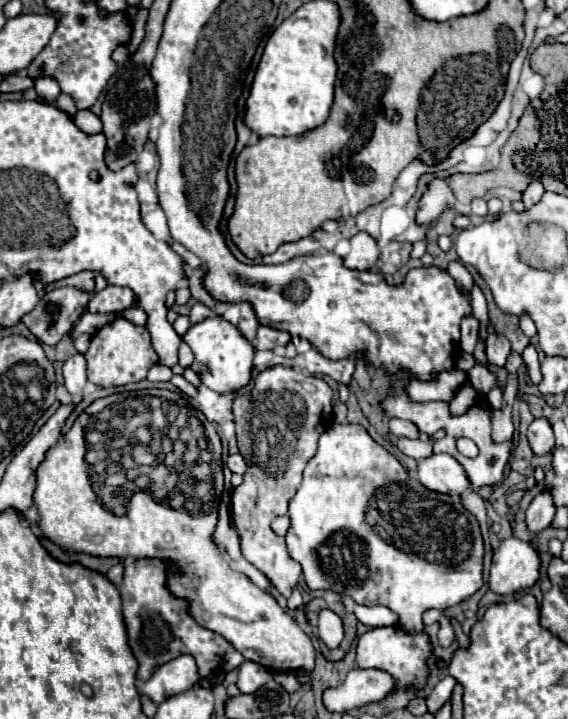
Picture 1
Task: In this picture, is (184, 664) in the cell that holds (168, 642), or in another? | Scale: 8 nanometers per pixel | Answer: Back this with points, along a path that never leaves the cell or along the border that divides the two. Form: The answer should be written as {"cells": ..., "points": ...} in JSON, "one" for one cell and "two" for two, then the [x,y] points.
{"cells":"two","points":[[141,683],[149,680],[159,667],[185,653],[193,655],[196,659],[199,675],[203,680]]}

